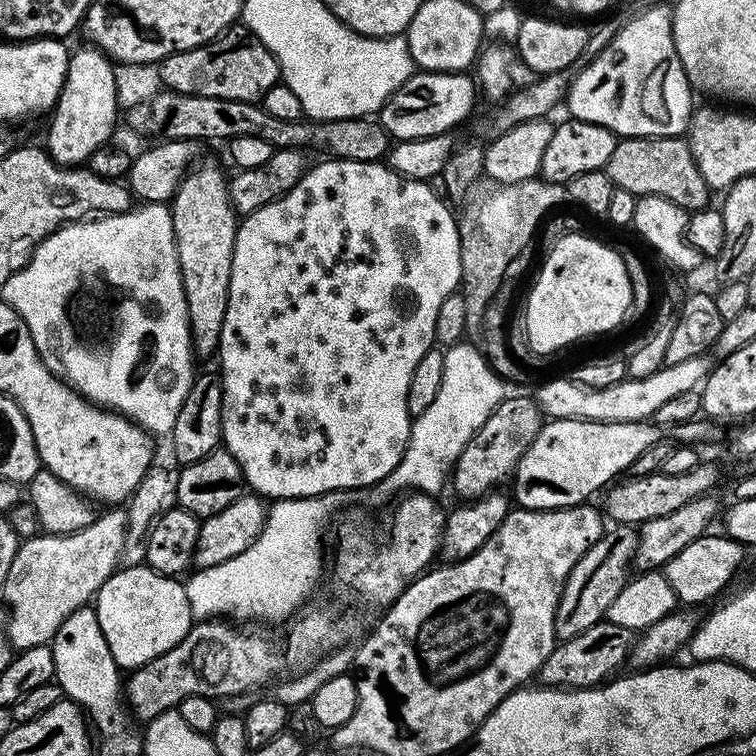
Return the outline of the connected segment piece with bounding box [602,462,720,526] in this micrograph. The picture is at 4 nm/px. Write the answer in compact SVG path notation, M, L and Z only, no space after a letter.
M708 462L694 466L694 470L686 470L686 474L665 474L659 471L651 472L649 476L629 475L613 483L603 493L605 496L602 512L609 521L612 519L616 524L639 526L650 522L650 518L662 518L662 514L674 514L674 510L686 506L686 502L694 502L700 496L709 495L719 480L719 466Z

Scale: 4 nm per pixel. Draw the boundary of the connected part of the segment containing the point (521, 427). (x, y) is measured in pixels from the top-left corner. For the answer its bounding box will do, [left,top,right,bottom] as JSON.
[450,395,546,501]

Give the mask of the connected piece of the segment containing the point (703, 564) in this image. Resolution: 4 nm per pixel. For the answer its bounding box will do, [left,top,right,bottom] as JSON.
[662,534,745,606]

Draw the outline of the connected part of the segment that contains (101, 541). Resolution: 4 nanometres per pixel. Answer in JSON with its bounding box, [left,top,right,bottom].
[2,510,128,650]

